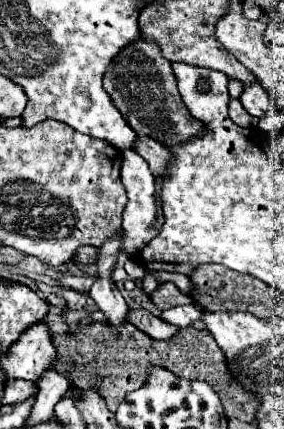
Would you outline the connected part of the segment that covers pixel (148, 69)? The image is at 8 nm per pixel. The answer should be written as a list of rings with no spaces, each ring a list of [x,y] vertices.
[[[139,37],[135,45],[127,45],[127,49],[123,49],[123,53],[119,53],[119,57],[115,57],[107,67],[103,87],[137,135],[147,135],[161,145],[179,145],[189,141],[193,135],[203,133],[203,123],[191,119],[189,111],[183,107],[171,71],[171,61],[159,53],[157,43]]]

